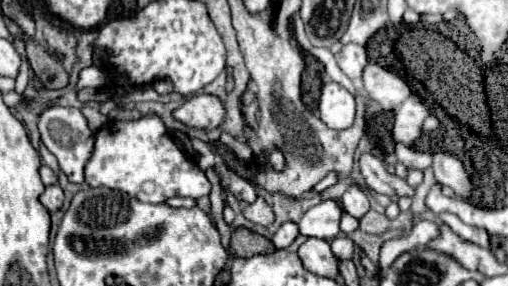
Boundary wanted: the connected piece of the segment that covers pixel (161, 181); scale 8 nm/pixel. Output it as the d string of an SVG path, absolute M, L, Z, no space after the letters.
M149 115L137 121L109 121L95 133L93 153L85 163L85 183L119 189L147 203L163 203L175 195L197 199L211 191L205 173L177 149L163 121Z

